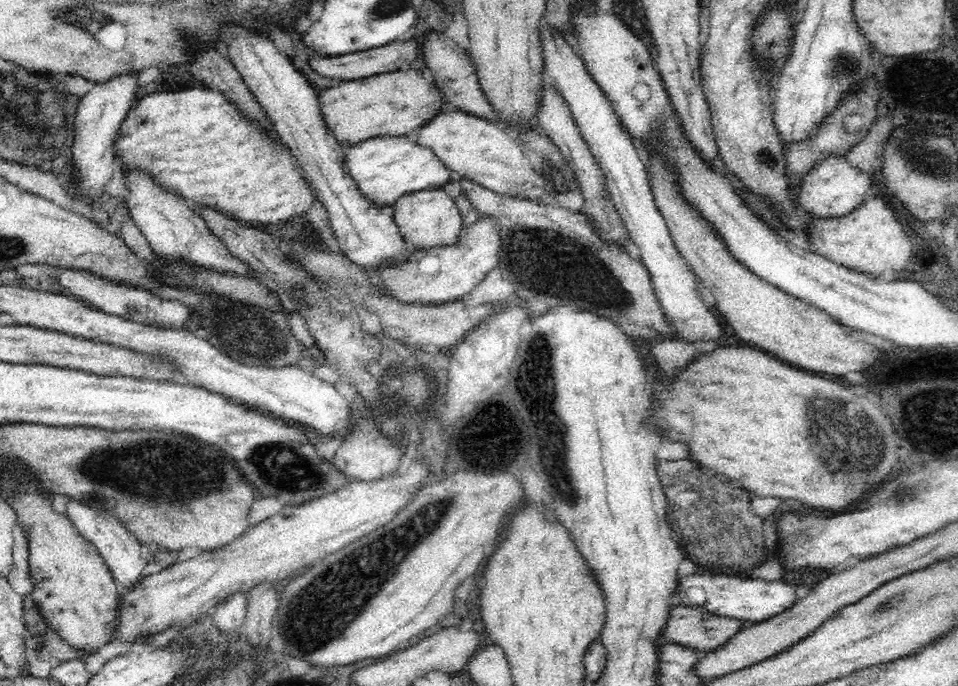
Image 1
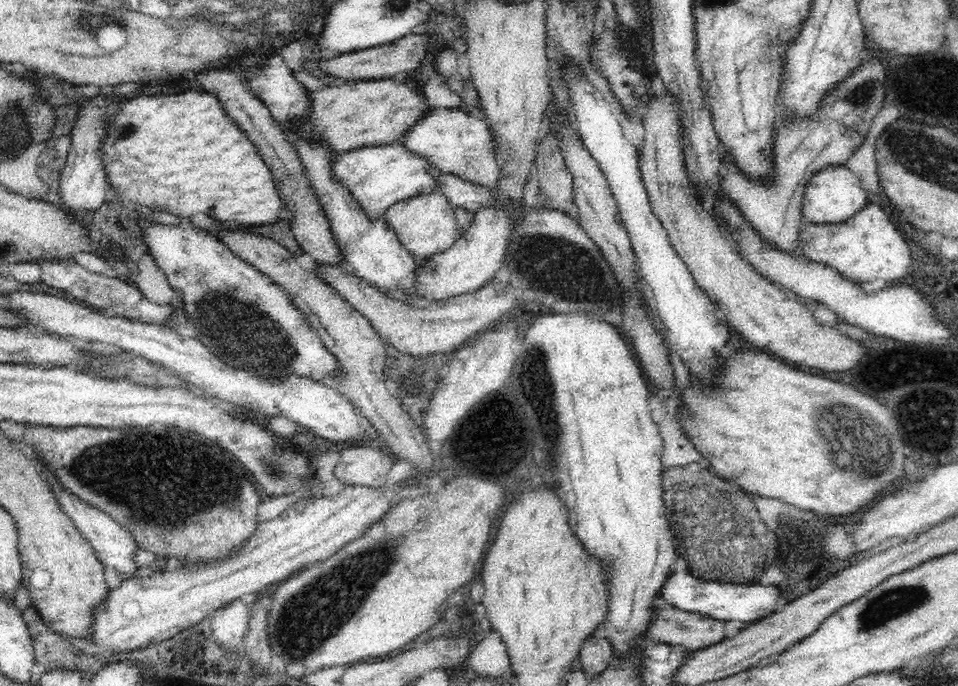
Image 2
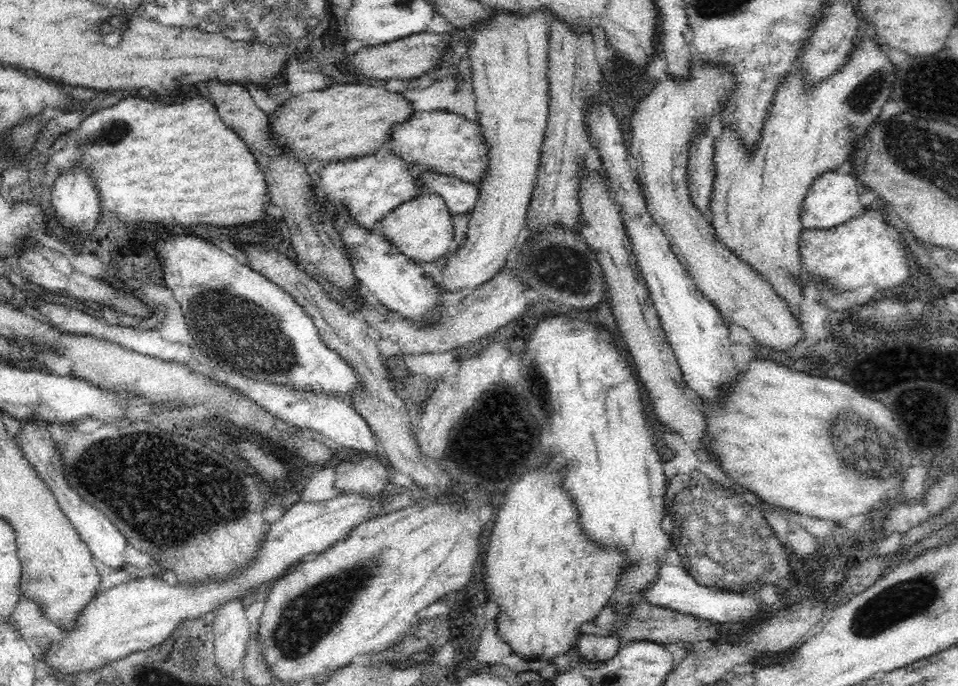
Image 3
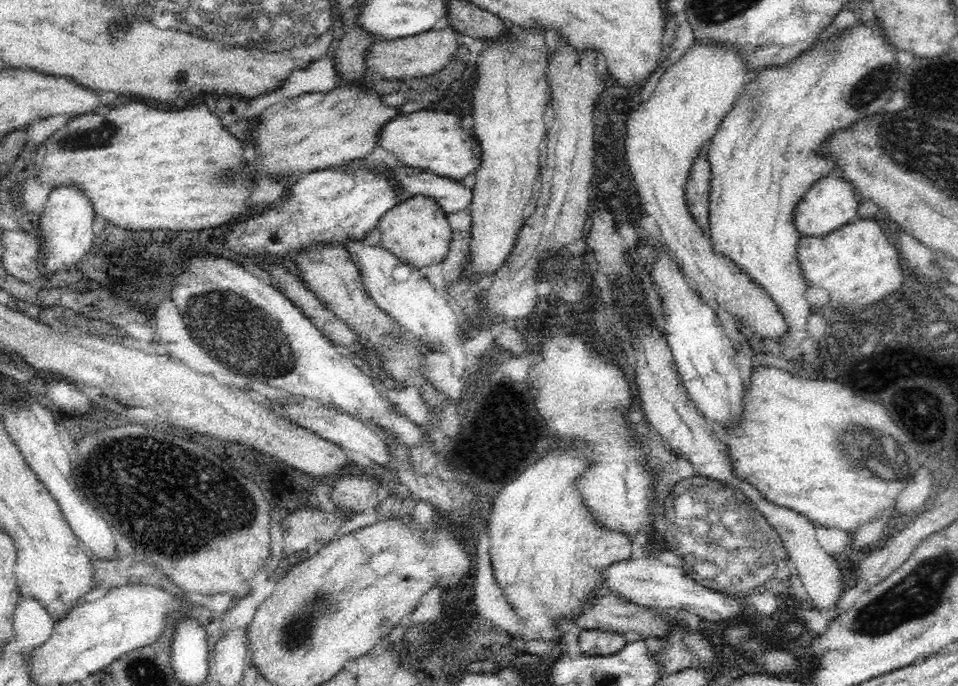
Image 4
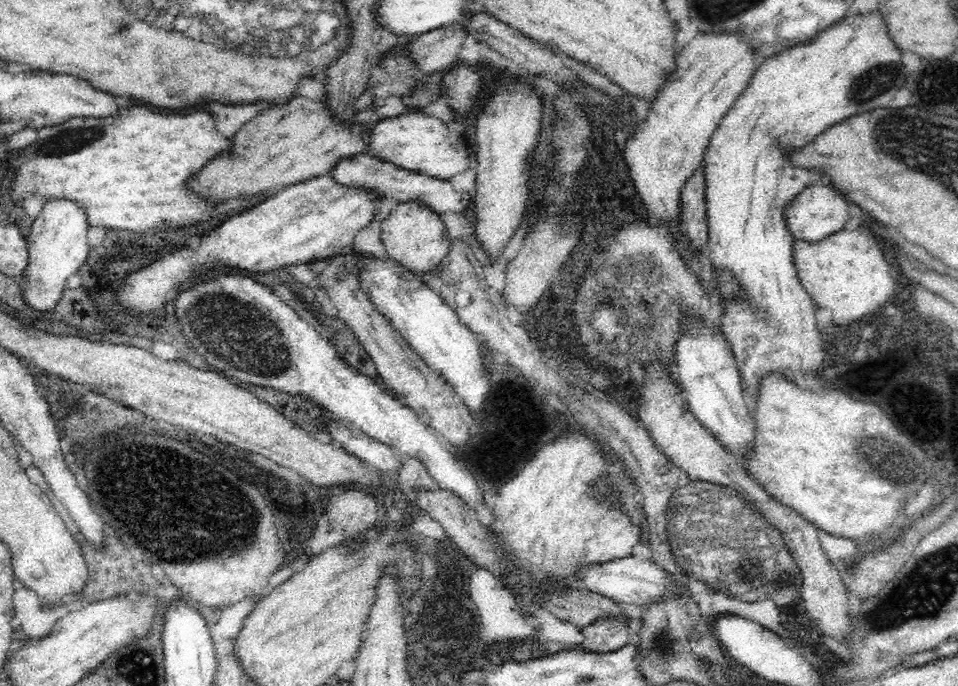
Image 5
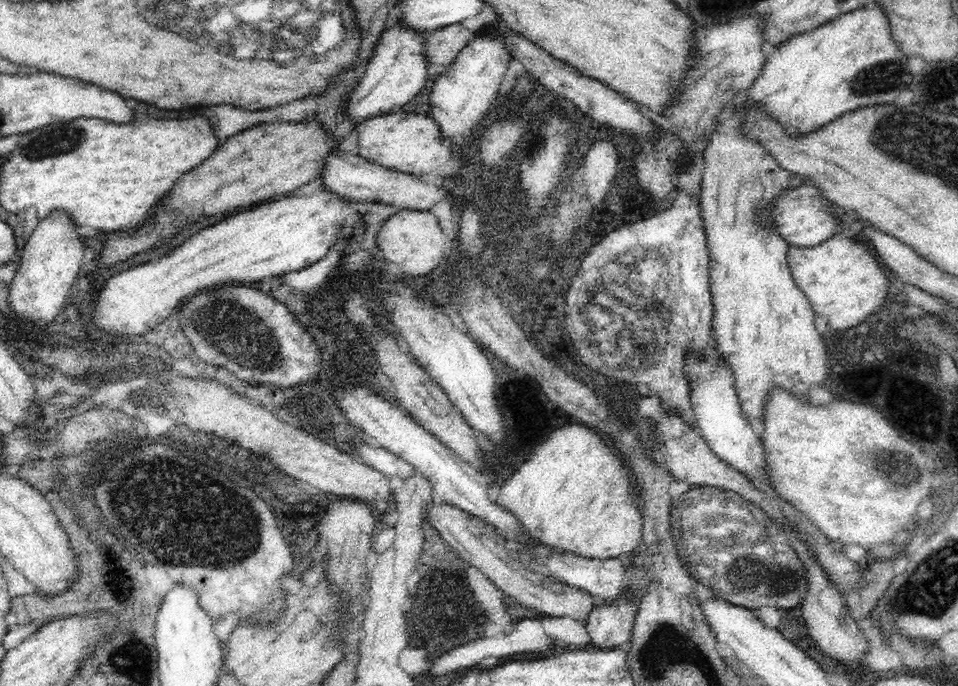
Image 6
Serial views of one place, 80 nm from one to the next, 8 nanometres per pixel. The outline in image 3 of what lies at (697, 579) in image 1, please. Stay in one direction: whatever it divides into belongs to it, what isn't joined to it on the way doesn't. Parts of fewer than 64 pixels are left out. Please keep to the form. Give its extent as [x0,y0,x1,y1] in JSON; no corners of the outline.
[642,564,760,623]

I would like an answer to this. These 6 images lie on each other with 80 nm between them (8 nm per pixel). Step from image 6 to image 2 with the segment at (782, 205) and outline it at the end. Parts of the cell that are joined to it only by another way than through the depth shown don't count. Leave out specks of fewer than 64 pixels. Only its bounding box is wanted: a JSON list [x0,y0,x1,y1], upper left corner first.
[802,163,868,224]

